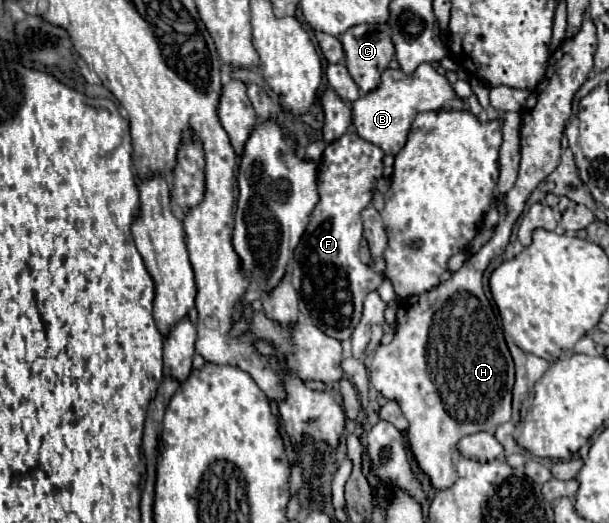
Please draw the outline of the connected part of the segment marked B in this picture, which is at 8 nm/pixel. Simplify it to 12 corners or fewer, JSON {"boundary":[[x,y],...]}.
{"boundary":[[433,65],[385,69],[351,103],[361,139],[397,155],[417,113],[461,109]]}

